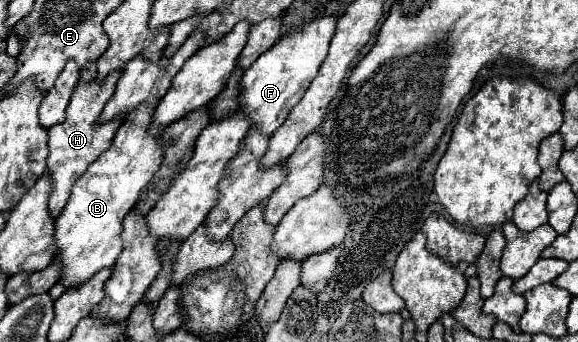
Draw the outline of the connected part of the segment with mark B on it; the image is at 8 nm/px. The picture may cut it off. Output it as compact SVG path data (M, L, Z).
M142 104L130 114L130 122L118 128L112 146L76 180L72 196L54 224L56 258L62 264L60 282L66 290L82 286L98 270L114 266L122 252L122 220L134 208L142 188L146 188L156 168L162 164L162 140L148 134L152 114L154 108L148 104Z

